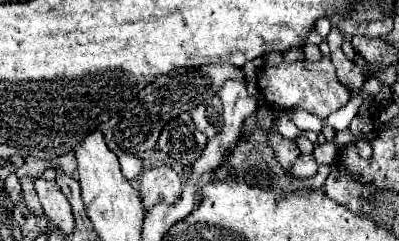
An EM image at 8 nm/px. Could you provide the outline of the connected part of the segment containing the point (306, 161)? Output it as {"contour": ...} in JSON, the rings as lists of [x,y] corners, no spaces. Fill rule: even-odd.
{"contour":[[[299,155],[297,161],[293,163],[291,167],[293,175],[301,177],[301,179],[307,179],[307,177],[313,177],[317,173],[317,163],[315,163],[315,157],[313,155]]]}

